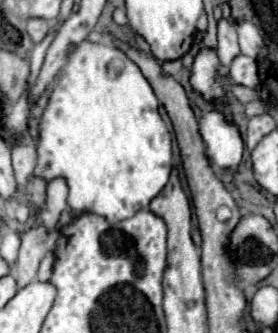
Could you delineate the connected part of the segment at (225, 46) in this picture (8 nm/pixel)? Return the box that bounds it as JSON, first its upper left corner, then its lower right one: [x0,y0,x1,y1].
[216,20,240,66]

